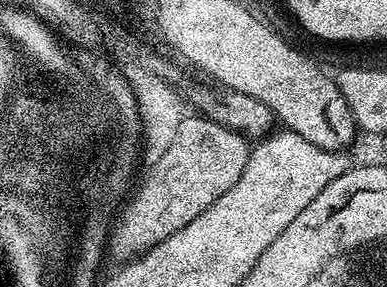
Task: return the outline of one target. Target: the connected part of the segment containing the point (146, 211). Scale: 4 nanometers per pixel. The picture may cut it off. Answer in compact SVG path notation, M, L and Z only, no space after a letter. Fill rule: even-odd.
M198 113L174 124L171 143L163 162L155 169L156 174L150 175L147 184L137 190L133 203L122 204L119 220L116 218L110 228L110 238L115 243L139 243L146 251L185 229L189 221L213 206L219 195L229 193L237 185L251 159L251 147L244 136Z

